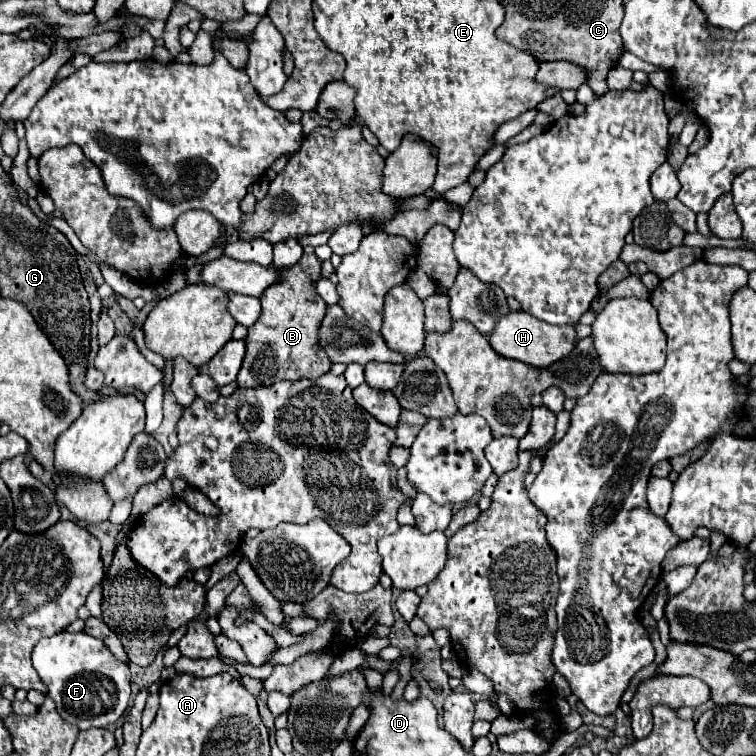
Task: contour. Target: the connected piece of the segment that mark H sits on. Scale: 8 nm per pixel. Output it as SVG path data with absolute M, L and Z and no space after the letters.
M510 311L506 317L502 317L502 321L498 321L498 325L494 327L494 333L488 335L488 341L492 349L502 357L530 363L532 367L548 367L554 361L566 357L574 349L576 333L574 333L574 327L570 325L554 327L554 325L538 321L526 311L516 311L516 313Z

